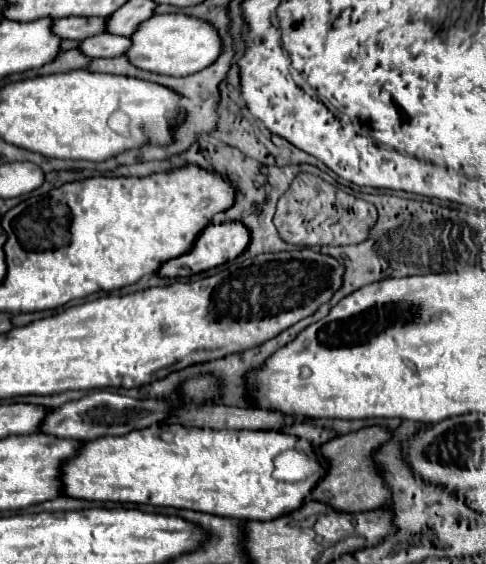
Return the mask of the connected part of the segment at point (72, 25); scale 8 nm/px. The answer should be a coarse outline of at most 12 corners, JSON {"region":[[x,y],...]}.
{"region":[[67,16],[53,22],[61,38],[85,40],[107,32],[103,16]]}

